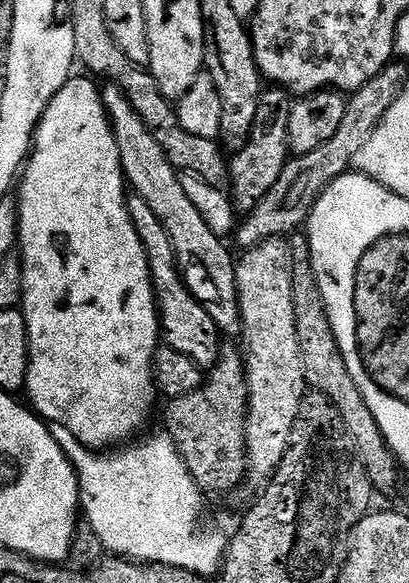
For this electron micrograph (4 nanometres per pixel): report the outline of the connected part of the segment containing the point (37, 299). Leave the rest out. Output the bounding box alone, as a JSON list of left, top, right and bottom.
[17,78,161,450]

